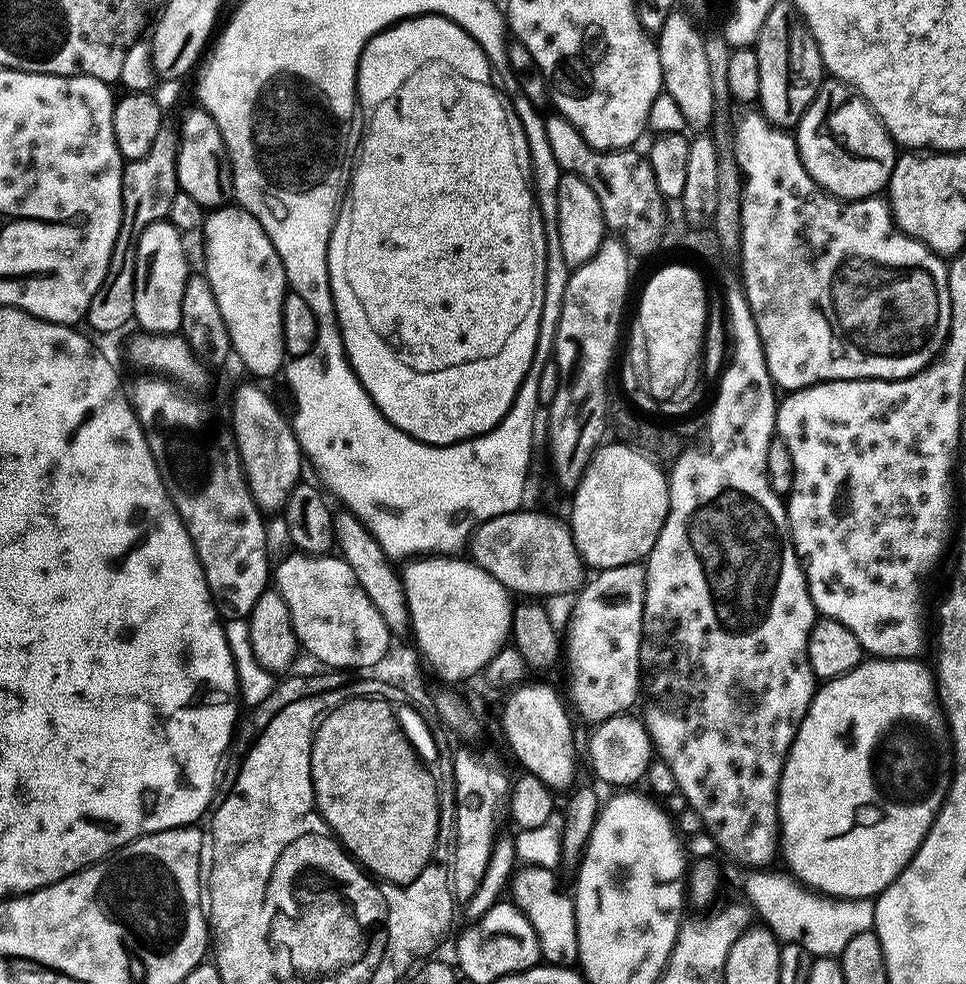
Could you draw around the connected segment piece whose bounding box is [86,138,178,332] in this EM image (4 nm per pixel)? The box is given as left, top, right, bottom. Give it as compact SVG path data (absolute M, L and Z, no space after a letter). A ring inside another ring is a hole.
M165 138L153 143L152 149L137 160L127 161L122 178L122 222L118 226L118 238L114 238L114 250L110 254L110 266L98 294L88 307L86 324L96 332L116 332L124 328L134 317L134 286L136 285L136 247L142 230L156 220L165 219L170 206L178 199L176 183L176 152L174 144Z

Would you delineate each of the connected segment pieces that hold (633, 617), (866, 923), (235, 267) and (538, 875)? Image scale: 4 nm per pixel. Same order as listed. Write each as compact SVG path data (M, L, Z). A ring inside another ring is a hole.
M637 562L626 566L601 568L593 576L596 577L592 581L589 579L575 597L577 600L572 608L572 629L568 632L568 642L566 638L566 654L568 652L572 660L572 694L578 708L586 719L599 722L627 713L631 709L628 707L636 700L636 691L639 688L641 691L642 688L640 642L644 634L644 587L648 574L645 565Z
M748 870L744 876L744 892L748 895L747 901L755 913L765 920L767 927L777 940L790 944L801 944L813 958L821 956L839 957L842 950L846 950L846 942L854 938L854 934L873 931L876 923L876 905L871 899L867 900L837 900L823 898L805 890L783 871L768 872L772 870Z
M217 206L205 215L202 221L204 228L204 268L203 275L208 277L218 298L218 310L226 322L230 334L233 353L256 376L272 376L283 369L286 364L284 339L282 338L282 302L286 295L284 267L266 234L266 230L246 209L239 206Z
M551 868L521 869L510 881L510 896L530 926L534 926L543 959L552 966L572 966L580 951L576 941L576 913L572 900L560 889L557 873Z

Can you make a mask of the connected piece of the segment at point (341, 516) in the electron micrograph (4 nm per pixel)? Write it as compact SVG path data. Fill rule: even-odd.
M336 510L332 513L335 547L338 549L340 559L348 563L350 570L354 570L354 578L358 578L358 586L366 590L378 614L382 614L389 633L407 633L410 628L408 600L404 597L404 581L401 573L397 569L396 572L392 569L393 561L384 553L382 546L378 546L374 534L370 534L368 527L356 517L355 513L349 510L341 511Z

